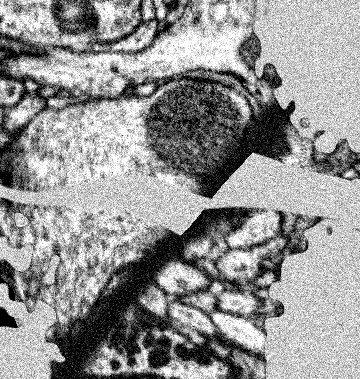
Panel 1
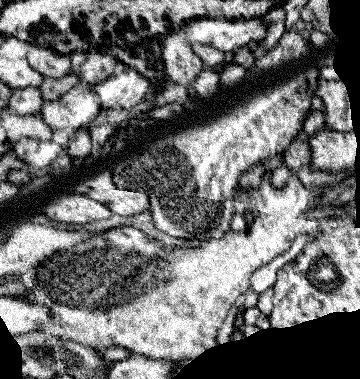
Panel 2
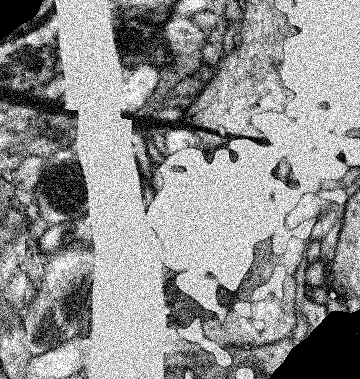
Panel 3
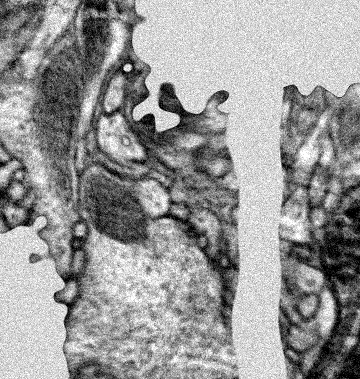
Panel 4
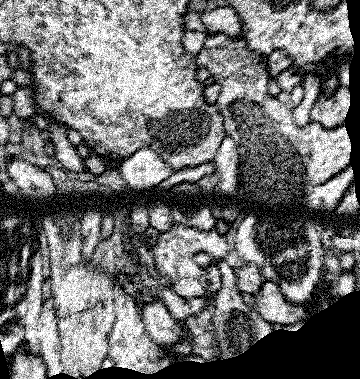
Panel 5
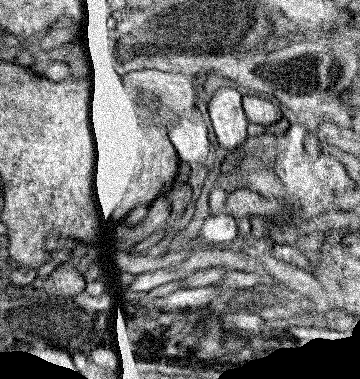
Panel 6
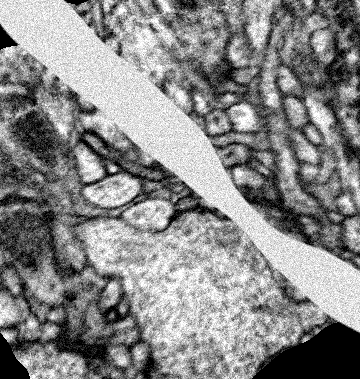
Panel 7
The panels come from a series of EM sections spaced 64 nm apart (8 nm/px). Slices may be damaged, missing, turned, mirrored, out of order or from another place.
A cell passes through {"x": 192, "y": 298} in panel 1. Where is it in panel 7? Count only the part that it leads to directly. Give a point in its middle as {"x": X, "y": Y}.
{"x": 298, "y": 118}

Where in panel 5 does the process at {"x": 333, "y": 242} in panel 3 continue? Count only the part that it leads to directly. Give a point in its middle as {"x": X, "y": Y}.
{"x": 276, "y": 63}

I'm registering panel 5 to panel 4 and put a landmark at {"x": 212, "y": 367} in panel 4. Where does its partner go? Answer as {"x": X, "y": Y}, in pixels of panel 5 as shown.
{"x": 27, "y": 3}

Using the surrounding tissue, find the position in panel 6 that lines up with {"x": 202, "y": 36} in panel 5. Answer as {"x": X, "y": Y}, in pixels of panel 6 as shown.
{"x": 58, "y": 63}

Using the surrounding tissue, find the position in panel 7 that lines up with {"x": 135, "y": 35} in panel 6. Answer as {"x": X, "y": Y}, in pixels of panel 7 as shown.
{"x": 49, "y": 280}

